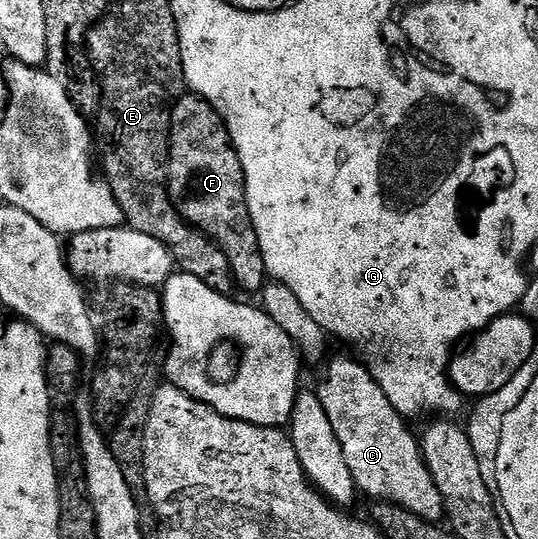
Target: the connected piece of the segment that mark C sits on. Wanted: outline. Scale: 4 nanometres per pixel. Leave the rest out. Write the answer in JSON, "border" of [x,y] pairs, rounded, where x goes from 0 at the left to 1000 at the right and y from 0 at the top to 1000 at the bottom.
{"border":[[[625,662],[600,679],[602,701],[584,727],[613,777],[613,792],[621,792],[628,822],[636,822],[636,844],[651,881],[658,881],[664,909],[675,920],[678,915],[699,922],[691,926],[747,941],[788,967],[816,968],[825,959],[825,928],[781,842],[775,809],[758,798],[760,783],[717,740],[717,725],[703,718],[684,683],[647,662]]]}

